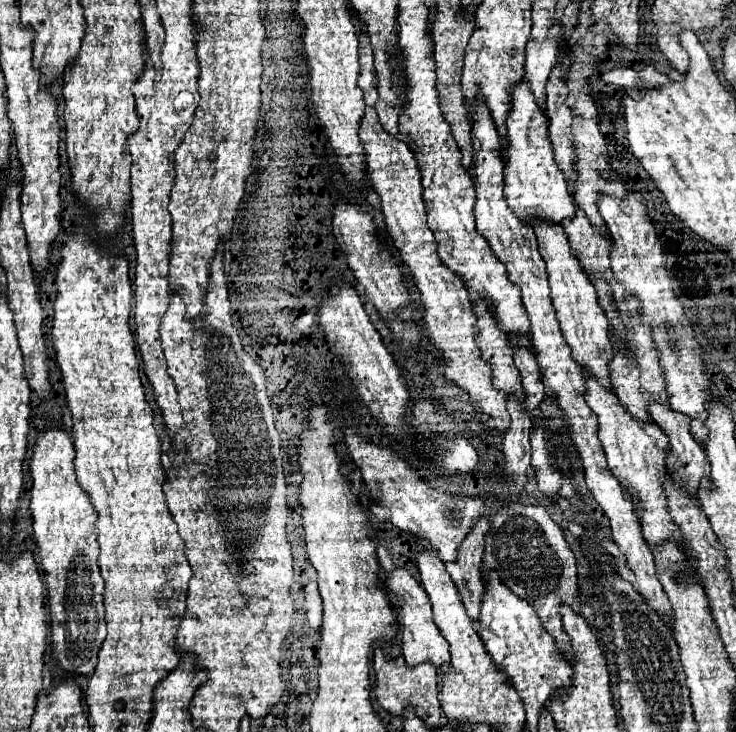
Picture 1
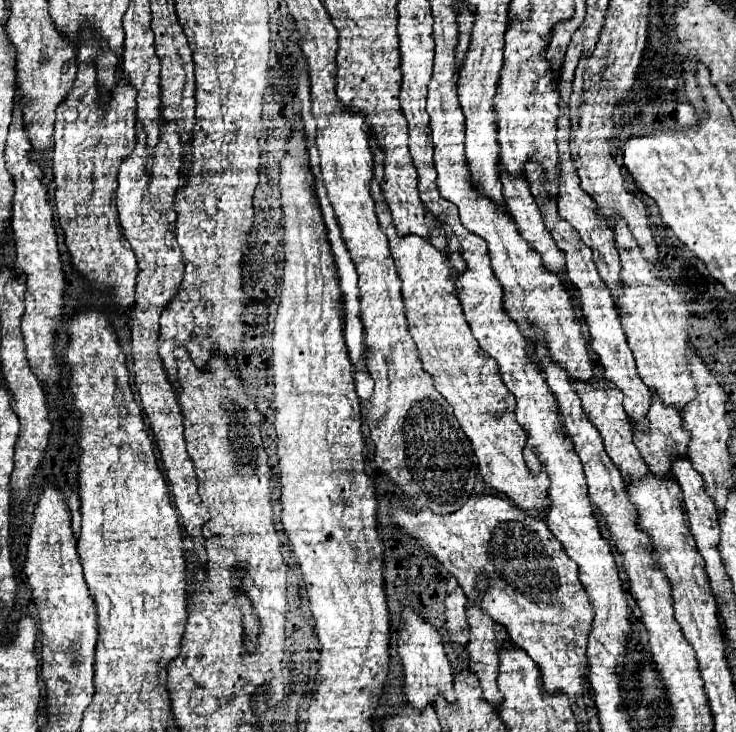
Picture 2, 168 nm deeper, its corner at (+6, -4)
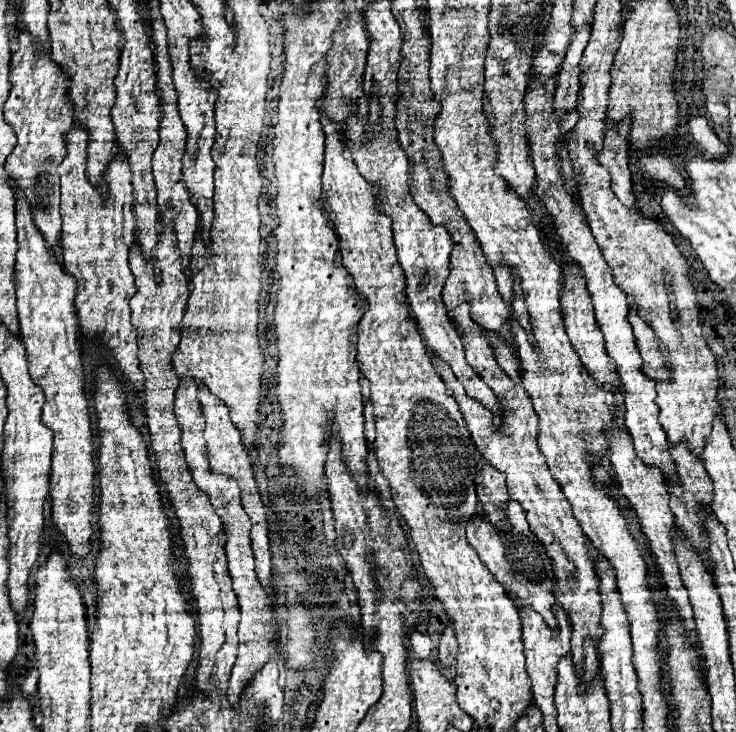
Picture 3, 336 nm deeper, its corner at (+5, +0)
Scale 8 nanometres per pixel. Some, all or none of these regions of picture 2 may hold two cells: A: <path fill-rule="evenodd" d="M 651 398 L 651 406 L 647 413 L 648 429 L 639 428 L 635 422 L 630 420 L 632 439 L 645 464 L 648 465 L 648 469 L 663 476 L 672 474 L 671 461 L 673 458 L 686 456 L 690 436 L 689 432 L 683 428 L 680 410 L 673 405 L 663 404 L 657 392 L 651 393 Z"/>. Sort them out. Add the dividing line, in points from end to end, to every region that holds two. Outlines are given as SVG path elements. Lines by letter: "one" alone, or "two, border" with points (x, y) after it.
A: one

